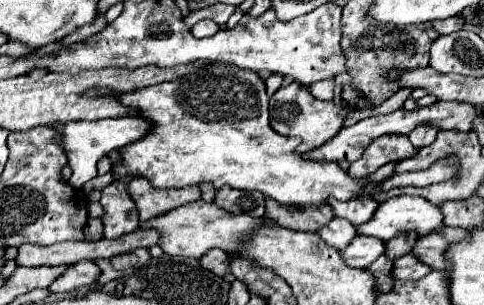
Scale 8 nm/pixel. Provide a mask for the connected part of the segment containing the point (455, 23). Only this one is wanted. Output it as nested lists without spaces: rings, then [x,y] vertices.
[[[455,16],[455,18],[445,18],[445,20],[439,20],[439,22],[431,22],[431,26],[439,32],[439,34],[453,34],[457,30],[463,28],[463,18]]]

